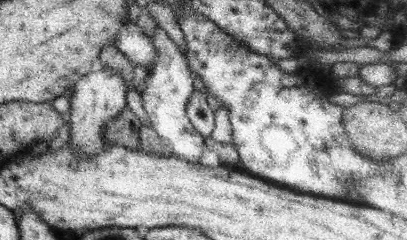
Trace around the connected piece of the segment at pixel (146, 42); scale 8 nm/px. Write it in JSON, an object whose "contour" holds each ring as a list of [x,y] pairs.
{"contour":[[[127,19],[115,38],[117,49],[130,59],[135,66],[154,66],[158,58],[158,51],[153,39],[138,27],[136,21]]]}

